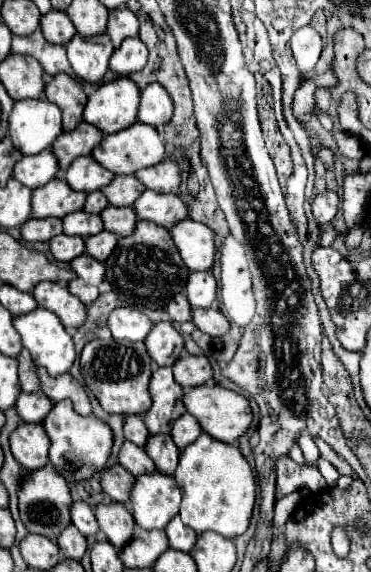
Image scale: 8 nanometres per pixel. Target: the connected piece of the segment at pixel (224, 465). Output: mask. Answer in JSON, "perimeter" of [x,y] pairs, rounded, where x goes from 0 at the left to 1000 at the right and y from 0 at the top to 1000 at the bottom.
{"perimeter":[[[547,755],[488,790],[466,836],[493,864],[488,909],[499,920],[531,934],[574,927],[612,941],[633,941],[666,927],[687,881],[687,832],[633,776],[590,773]]]}

